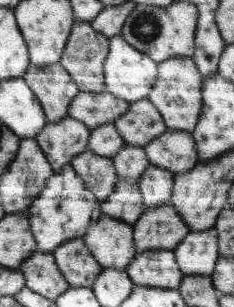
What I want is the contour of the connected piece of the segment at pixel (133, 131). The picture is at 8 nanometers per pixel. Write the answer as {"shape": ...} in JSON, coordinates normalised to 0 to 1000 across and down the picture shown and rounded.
{"shape":[[[628,319],[556,336],[547,358],[496,384],[496,391],[483,391],[483,401],[513,443],[530,453],[534,469],[564,476],[615,476],[718,423],[675,352],[654,339],[654,329]]]}

